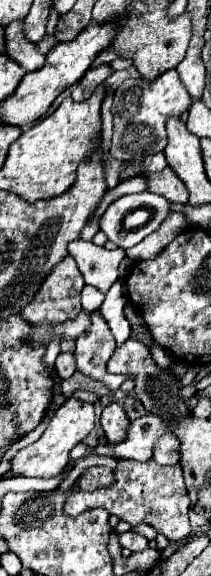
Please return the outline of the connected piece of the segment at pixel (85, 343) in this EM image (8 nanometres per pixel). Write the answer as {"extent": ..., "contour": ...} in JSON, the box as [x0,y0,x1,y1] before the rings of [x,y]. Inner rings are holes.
{"extent":[75,312,125,394],"contour":[[[95,312],[91,320],[93,322],[91,322],[89,332],[85,332],[85,336],[77,338],[75,364],[77,364],[79,372],[83,372],[89,378],[101,380],[113,394],[125,380],[123,376],[115,376],[115,374],[107,372],[107,362],[115,350],[115,340],[101,314],[97,316],[97,312]]]}

